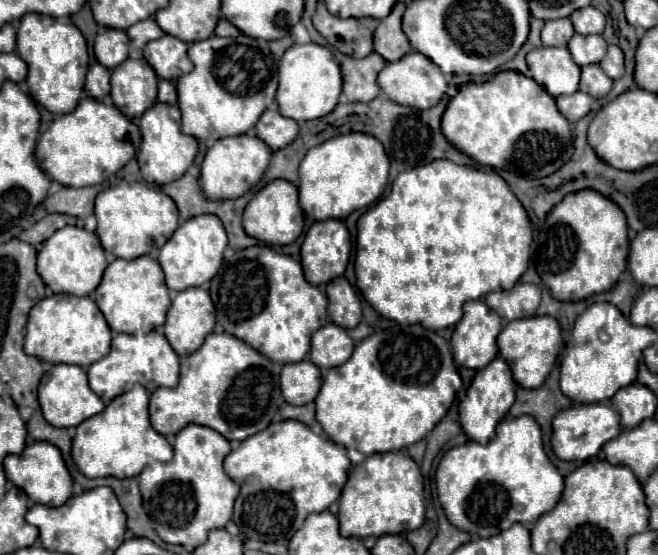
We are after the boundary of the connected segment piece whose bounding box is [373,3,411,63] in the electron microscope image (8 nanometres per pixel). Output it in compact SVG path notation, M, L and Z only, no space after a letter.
M397 3L391 15L387 15L387 19L381 19L379 27L375 29L375 41L373 41L375 51L383 55L383 59L387 59L389 63L399 61L403 55L411 51L409 39L401 29L403 13L405 13L405 3Z

